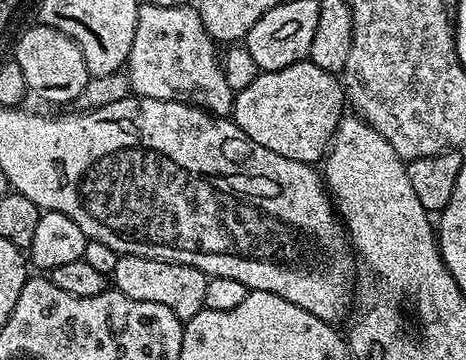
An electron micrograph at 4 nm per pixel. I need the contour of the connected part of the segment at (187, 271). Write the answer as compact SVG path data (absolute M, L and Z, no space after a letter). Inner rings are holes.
M118 255L111 283L116 290L135 301L155 301L155 305L167 305L167 309L171 309L171 313L175 313L175 317L182 321L205 310L203 297L207 294L207 277L191 265L134 255Z

